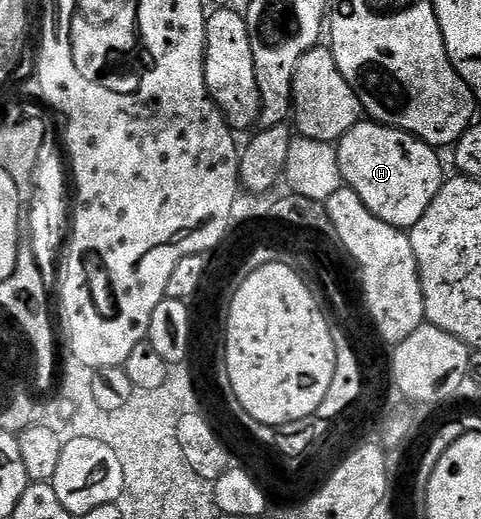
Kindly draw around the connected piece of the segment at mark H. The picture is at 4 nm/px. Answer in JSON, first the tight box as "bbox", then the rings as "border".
{"bbox":[336,120,444,231],"border":[[[360,120],[336,143],[343,183],[364,200],[364,204],[384,224],[410,231],[428,204],[436,200],[444,181],[439,151],[403,130],[394,130],[373,120]]]}

